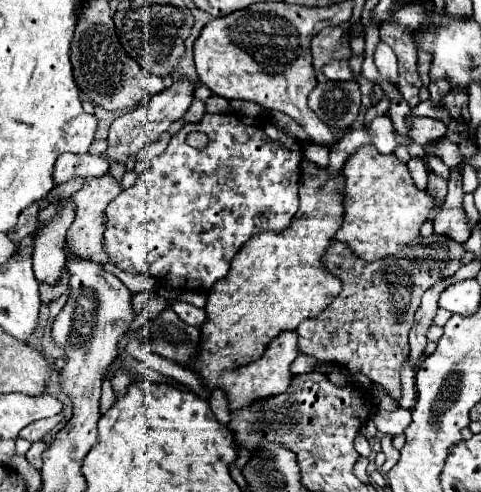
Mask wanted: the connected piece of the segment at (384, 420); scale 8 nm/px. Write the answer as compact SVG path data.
M399 407L393 412L375 409L373 422L379 432L393 436L403 433L411 423L411 412Z

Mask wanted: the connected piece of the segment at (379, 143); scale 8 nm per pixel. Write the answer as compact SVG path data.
M387 115L375 117L369 125L369 133L371 133L371 143L379 149L379 153L393 153L395 151L397 135L395 135L395 127Z

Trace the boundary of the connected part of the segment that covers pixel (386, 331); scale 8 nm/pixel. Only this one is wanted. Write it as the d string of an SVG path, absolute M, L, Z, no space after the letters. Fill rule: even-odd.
M433 233L431 237L417 237L399 255L367 263L345 243L335 241L325 253L325 267L343 281L343 289L321 315L297 327L301 353L345 365L351 373L361 371L383 385L393 399L399 399L399 369L409 355L407 335L419 299L437 279L449 277L461 267L463 253L459 243Z

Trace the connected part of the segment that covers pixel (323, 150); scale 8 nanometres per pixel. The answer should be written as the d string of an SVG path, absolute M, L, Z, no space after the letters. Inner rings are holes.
M311 143L311 145L305 147L303 155L305 155L309 161L313 161L315 165L319 165L319 167L329 163L329 149L327 149L325 145L315 145L315 143Z

